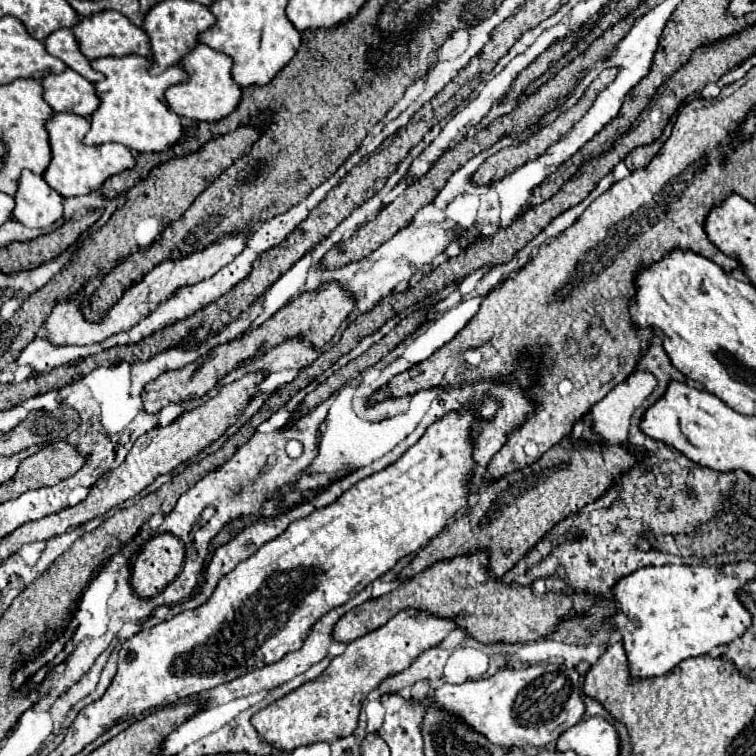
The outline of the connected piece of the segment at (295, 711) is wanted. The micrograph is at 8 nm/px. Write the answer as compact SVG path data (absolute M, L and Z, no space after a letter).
M403 610L381 628L349 642L345 652L335 656L319 678L305 682L297 690L253 714L251 724L263 742L287 752L299 746L349 736L357 726L365 696L387 676L405 670L421 652L437 646L455 628L453 620L435 618L433 614L421 610Z

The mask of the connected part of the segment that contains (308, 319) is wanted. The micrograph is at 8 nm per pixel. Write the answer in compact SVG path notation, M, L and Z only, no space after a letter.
M331 284L327 288L317 288L313 292L305 292L301 294L297 300L289 302L287 306L283 306L281 310L277 310L263 326L259 326L257 330L253 330L249 336L241 336L229 344L217 346L213 348L205 358L199 358L197 362L175 370L175 372L165 372L163 376L159 376L157 380L149 382L143 392L143 410L149 414L159 412L161 408L165 408L171 402L183 402L183 400L193 400L193 398L201 398L203 394L207 394L225 374L229 374L231 370L235 370L239 364L247 362L247 360L255 360L259 356L263 356L263 352L291 340L291 338L299 338L311 344L313 350L321 350L337 332L337 328L341 326L341 322L347 318L347 314L353 310L353 300L349 296L349 292L337 288L337 284Z

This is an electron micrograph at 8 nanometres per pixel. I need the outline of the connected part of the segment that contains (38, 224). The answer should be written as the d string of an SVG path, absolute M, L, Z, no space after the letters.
M31 170L21 172L21 182L15 194L13 218L29 228L47 230L63 216L63 196L57 194L43 176Z

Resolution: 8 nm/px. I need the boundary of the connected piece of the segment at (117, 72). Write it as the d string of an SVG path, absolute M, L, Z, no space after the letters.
M143 56L91 60L91 66L97 72L103 72L105 80L95 84L101 104L91 116L91 130L83 140L85 144L99 146L117 142L135 152L163 152L183 136L181 118L167 106L165 90L175 84L187 82L189 76L181 66L173 66L159 76L151 76L151 64L153 62Z

